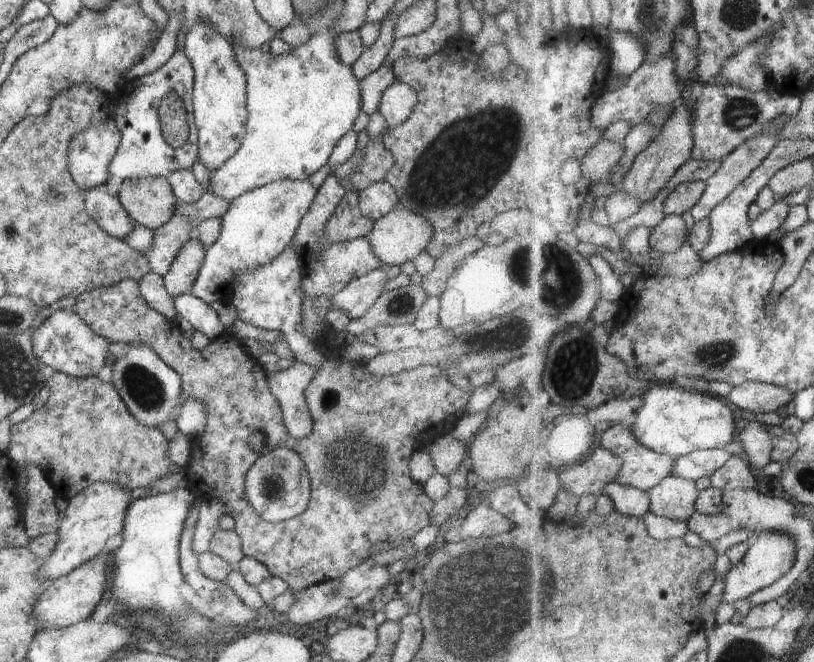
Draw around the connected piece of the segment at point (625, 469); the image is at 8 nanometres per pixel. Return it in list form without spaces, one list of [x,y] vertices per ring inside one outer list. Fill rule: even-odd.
[[[616,424],[605,427],[605,432],[601,437],[601,446],[606,450],[610,450],[610,452],[614,452],[616,456],[624,458],[624,466],[622,466],[622,470],[618,474],[617,481],[628,486],[640,488],[640,490],[645,490],[646,492],[662,484],[666,478],[674,475],[674,470],[676,470],[678,459],[656,452],[656,450],[648,448],[646,444],[642,444],[640,438],[634,432],[634,424],[630,424],[630,426],[628,424]]]

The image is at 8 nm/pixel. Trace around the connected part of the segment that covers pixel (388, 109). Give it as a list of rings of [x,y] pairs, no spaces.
[[[396,81],[388,90],[383,92],[378,111],[382,114],[389,128],[392,128],[400,126],[402,122],[408,120],[416,102],[415,90]]]

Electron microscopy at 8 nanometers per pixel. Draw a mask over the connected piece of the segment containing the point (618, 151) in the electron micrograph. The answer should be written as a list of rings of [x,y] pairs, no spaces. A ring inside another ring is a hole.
[[[600,140],[596,148],[588,154],[584,160],[583,170],[580,171],[592,183],[600,183],[609,178],[612,168],[622,161],[626,154],[626,144],[624,141],[614,142],[614,140]]]

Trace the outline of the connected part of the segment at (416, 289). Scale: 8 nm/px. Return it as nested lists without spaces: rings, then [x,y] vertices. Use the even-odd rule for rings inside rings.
[[[414,283],[384,291],[372,304],[372,308],[368,308],[362,318],[351,320],[344,331],[357,338],[362,332],[374,326],[412,325],[426,298],[428,298],[426,291]]]

